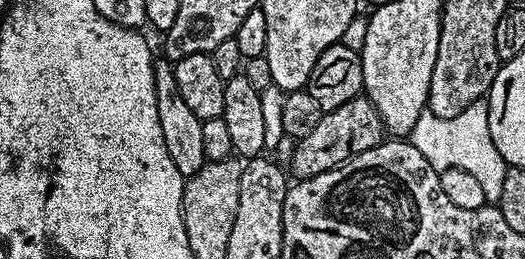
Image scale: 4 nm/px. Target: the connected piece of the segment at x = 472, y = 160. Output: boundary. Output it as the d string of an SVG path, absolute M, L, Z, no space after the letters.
M488 102L473 103L459 117L437 117L431 114L423 114L419 121L415 121L415 127L411 136L411 142L423 157L437 172L447 169L466 169L483 188L486 202L496 203L503 191L503 179L506 176L507 164L502 154L495 147L495 141L491 141L491 129L489 128Z

